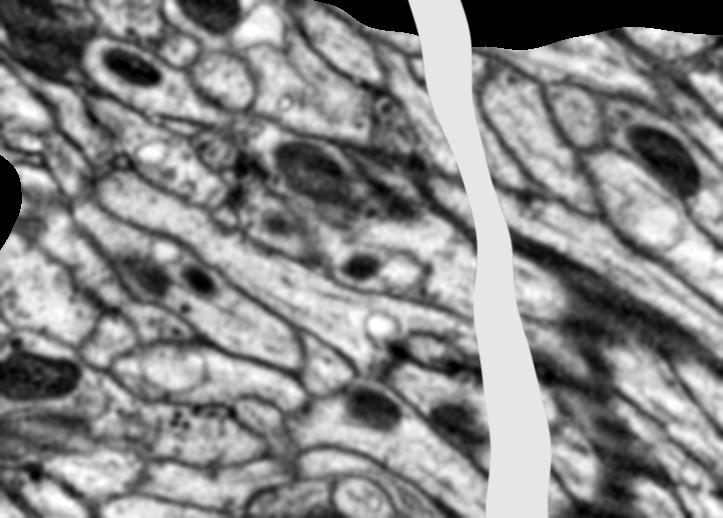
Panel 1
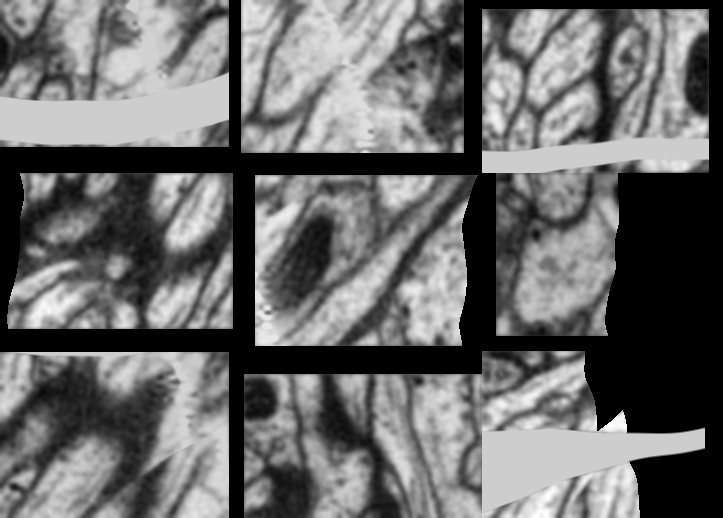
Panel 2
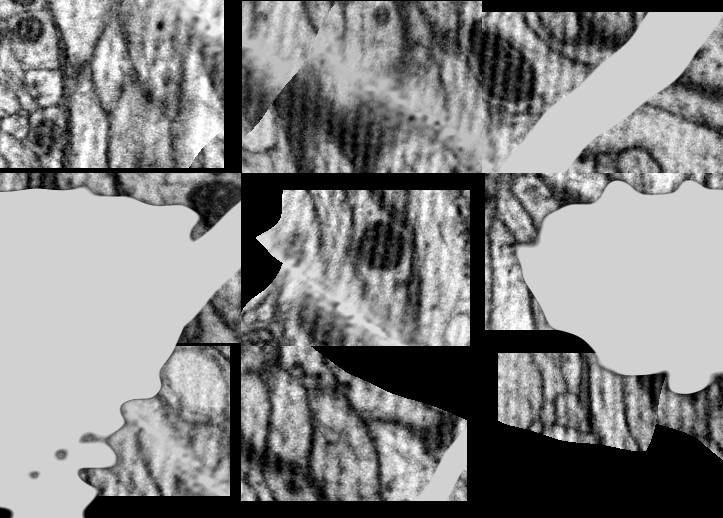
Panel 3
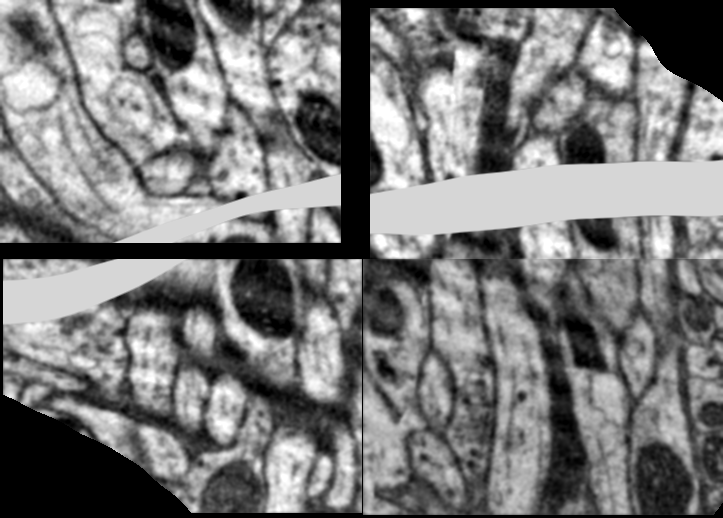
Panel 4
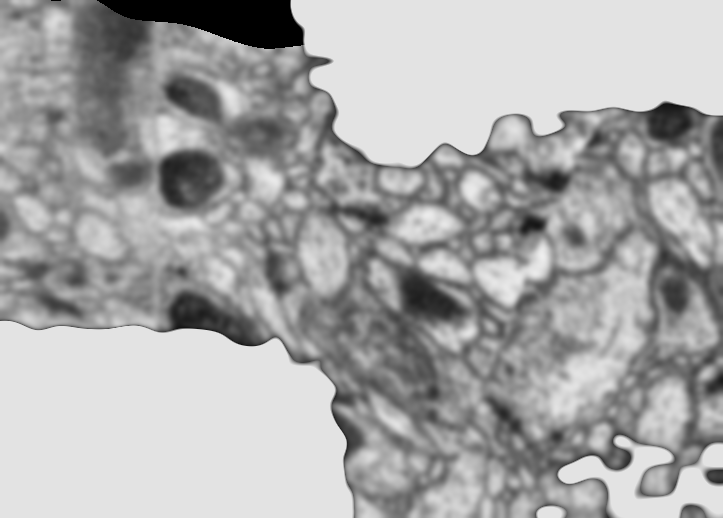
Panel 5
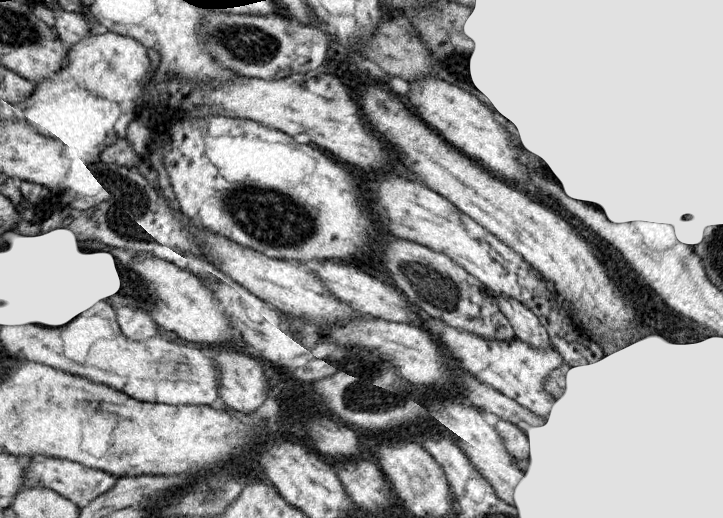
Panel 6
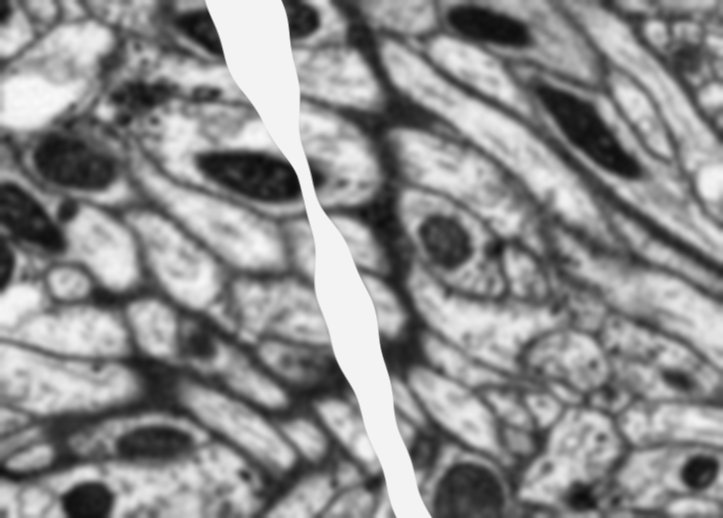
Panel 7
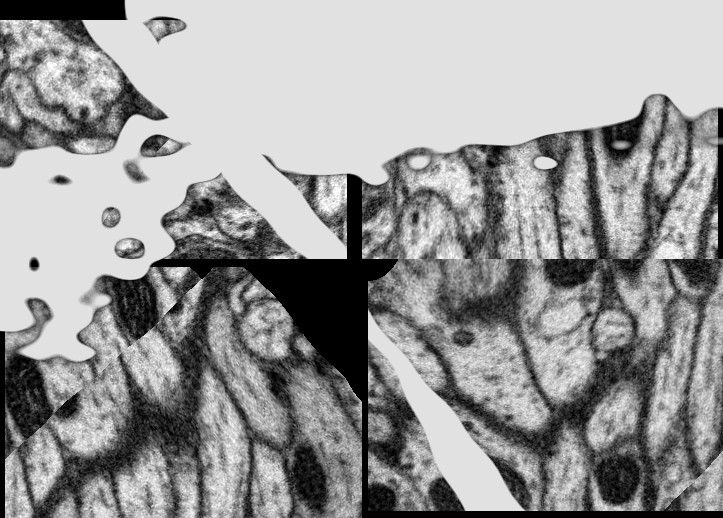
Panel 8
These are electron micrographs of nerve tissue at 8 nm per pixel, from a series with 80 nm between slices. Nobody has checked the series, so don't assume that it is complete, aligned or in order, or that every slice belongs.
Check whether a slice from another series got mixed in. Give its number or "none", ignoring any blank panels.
5

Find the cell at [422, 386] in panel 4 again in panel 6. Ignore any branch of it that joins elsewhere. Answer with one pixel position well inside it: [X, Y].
[526, 326]

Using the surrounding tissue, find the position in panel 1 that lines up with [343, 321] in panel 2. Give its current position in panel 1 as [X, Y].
[696, 113]

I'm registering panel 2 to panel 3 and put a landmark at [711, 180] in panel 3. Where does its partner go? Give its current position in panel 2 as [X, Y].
[94, 238]

